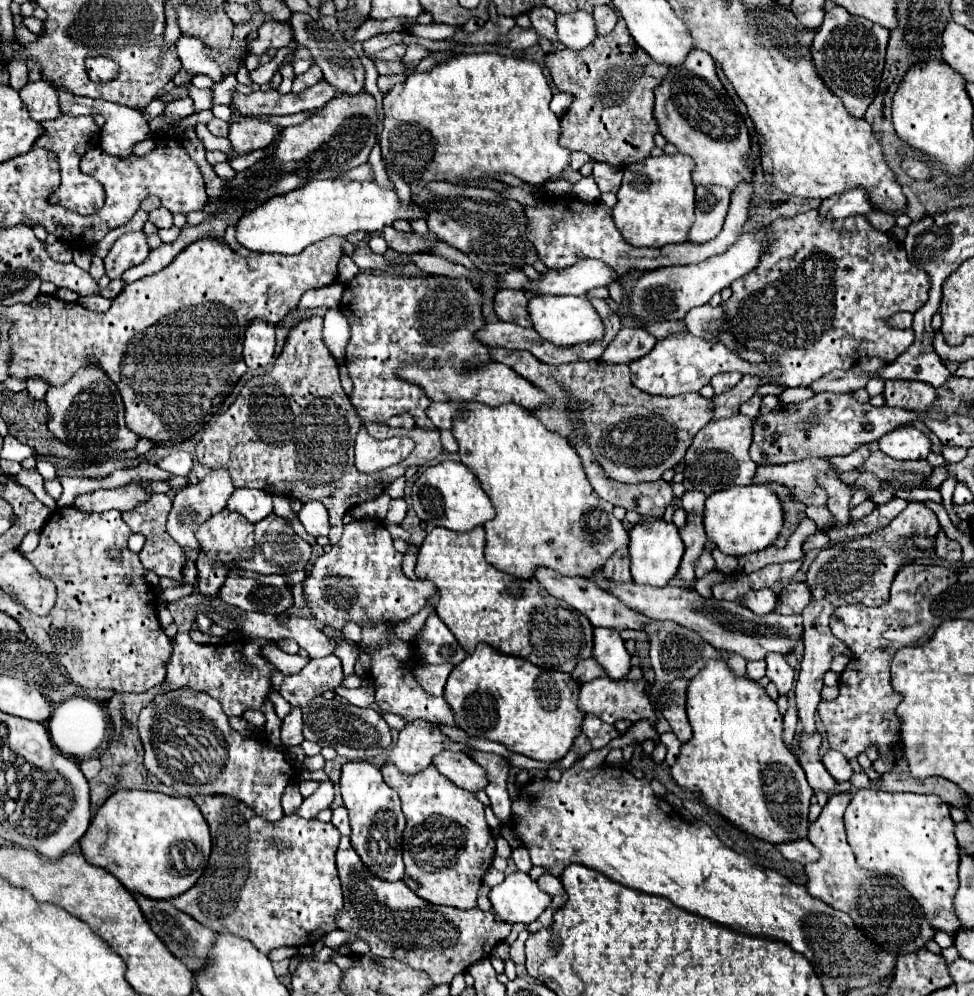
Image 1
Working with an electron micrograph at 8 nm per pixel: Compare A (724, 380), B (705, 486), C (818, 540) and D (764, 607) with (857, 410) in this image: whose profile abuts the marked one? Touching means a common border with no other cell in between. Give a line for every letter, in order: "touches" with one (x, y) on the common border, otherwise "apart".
A: apart
B: touches (750, 445)
C: apart
D: apart

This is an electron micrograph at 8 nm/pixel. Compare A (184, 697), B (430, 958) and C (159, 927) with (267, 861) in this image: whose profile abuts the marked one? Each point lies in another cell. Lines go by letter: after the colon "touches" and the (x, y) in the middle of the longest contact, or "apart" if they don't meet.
A: touches (243, 803)
B: touches (339, 881)
C: touches (191, 916)

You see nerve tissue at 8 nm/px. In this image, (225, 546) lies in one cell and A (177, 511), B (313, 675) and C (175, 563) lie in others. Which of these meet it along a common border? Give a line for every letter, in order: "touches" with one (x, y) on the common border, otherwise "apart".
A: touches (203, 523)
B: apart
C: apart

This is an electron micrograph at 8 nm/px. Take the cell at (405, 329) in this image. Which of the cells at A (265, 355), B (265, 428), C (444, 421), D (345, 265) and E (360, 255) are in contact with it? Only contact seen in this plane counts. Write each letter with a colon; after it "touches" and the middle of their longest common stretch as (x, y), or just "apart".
A: apart
B: touches (355, 410)
C: touches (427, 416)
D: touches (353, 278)
E: touches (376, 271)

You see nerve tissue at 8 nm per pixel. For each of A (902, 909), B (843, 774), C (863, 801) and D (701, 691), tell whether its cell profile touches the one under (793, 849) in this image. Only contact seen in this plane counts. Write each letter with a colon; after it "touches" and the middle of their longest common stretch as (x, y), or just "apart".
A: touches (816, 848)
B: apart
C: apart
D: touches (791, 840)

